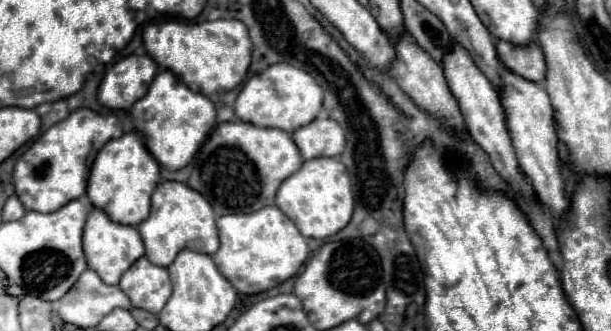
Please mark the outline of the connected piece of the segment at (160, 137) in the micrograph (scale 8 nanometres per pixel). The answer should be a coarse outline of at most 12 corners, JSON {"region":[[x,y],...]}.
{"region":[[169,70],[133,104],[133,130],[167,170],[215,126],[213,102]]}

